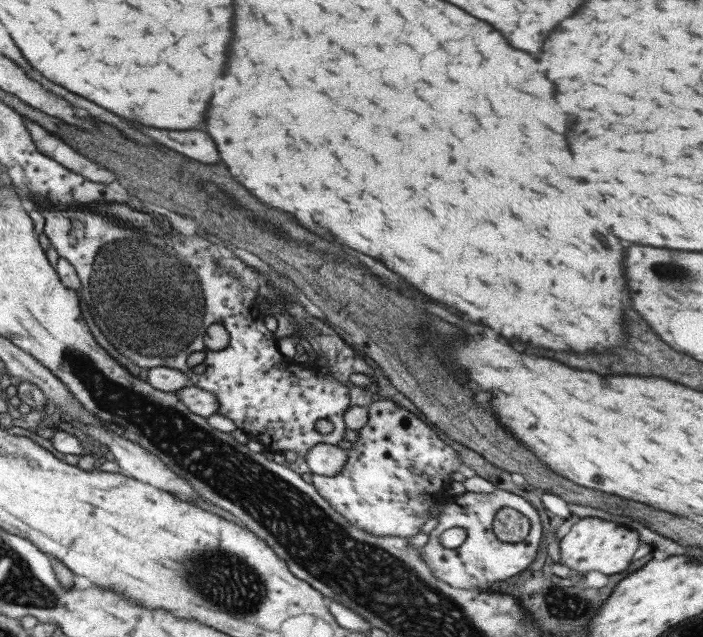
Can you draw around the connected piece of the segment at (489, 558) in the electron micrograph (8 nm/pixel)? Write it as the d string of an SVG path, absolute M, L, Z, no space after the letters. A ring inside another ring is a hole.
M493 490L493 494L465 492L461 496L451 496L445 502L441 502L441 506L435 512L435 518L439 520L439 524L431 530L427 544L421 548L419 554L421 554L429 574L433 574L433 578L437 578L439 582L447 582L451 588L465 588L465 590L485 590L485 586L489 586L493 582L499 582L499 580L525 572L527 566L537 556L541 532L545 530L543 526L539 526L539 516L531 504L527 504L521 496L515 496L515 494L509 494L503 490ZM501 508L513 508L513 510L525 514L525 518L531 522L527 538L523 538L517 544L501 542L499 538L495 538L493 518L495 518L495 512L499 512ZM455 526L465 528L467 538L465 538L463 546L459 546L455 550L447 550L439 544L439 534L443 530L455 528Z

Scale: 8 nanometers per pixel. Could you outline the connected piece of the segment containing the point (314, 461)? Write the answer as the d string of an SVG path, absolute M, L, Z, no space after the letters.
M315 444L307 450L305 462L313 474L335 476L347 462L347 450L341 450L333 444Z

